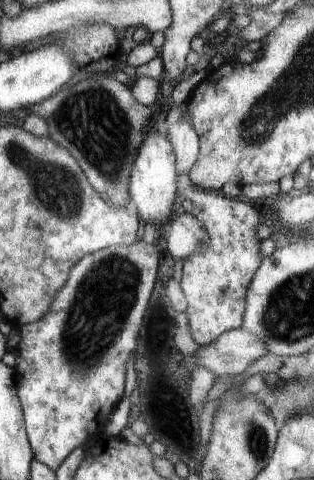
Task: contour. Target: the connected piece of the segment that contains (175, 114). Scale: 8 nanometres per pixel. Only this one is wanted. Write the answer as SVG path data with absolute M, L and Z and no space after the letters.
M185 102L172 105L167 110L165 121L166 137L177 155L178 174L188 173L197 159L199 138L187 116Z

